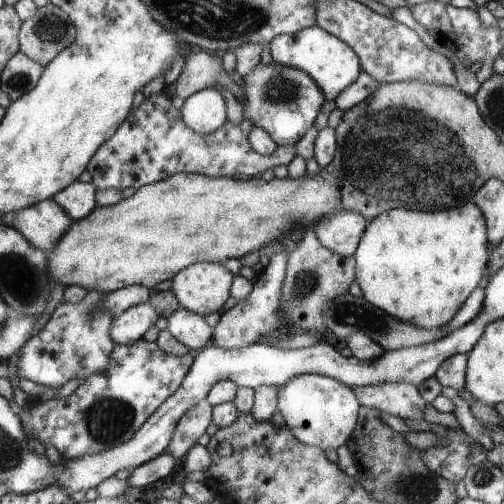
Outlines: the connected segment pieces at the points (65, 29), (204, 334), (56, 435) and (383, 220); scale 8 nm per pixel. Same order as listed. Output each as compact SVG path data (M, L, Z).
M52 3L46 4L44 7L38 7L32 18L23 20L18 33L19 52L26 53L32 60L39 61L45 67L76 40L76 33L75 22L67 12Z
M179 307L167 320L168 332L189 349L202 348L212 338L212 328L206 324L202 315L190 312L186 308Z
M139 340L131 345L116 345L104 372L84 380L70 396L32 404L19 412L24 432L33 445L54 446L64 460L76 460L116 448L132 439L139 428L180 388L191 371L194 356L162 354L156 342Z
M466 202L466 204L462 204L462 206L454 208L454 210L440 212L414 212L414 210L404 210L404 208L384 211L382 215L376 216L366 225L359 247L355 250L353 257L356 261L356 282L360 285L362 297L366 302L387 312L396 320L404 322L404 324L410 324L410 326L416 326L416 328L423 328L424 330L434 330L446 326L448 322L452 321L452 318L456 317L460 308L463 308L472 291L479 286L480 280L482 280L482 276L486 272L486 266L490 266L492 253L490 252L490 244L488 244L487 221L484 220L483 212L480 212L477 204Z

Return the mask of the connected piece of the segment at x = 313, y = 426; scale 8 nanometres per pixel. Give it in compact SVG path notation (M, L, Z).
M298 374L276 386L278 407L285 420L285 427L302 444L321 448L323 451L336 450L346 444L358 424L360 412L359 397L355 390L343 381L332 380L330 376Z

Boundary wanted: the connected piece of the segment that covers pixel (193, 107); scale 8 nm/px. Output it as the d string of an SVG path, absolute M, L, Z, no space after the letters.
M214 89L185 98L180 112L189 127L200 134L212 134L226 122L226 102L222 93Z

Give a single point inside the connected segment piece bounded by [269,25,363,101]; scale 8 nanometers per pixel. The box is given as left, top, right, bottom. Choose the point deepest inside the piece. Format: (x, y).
(334, 65)

